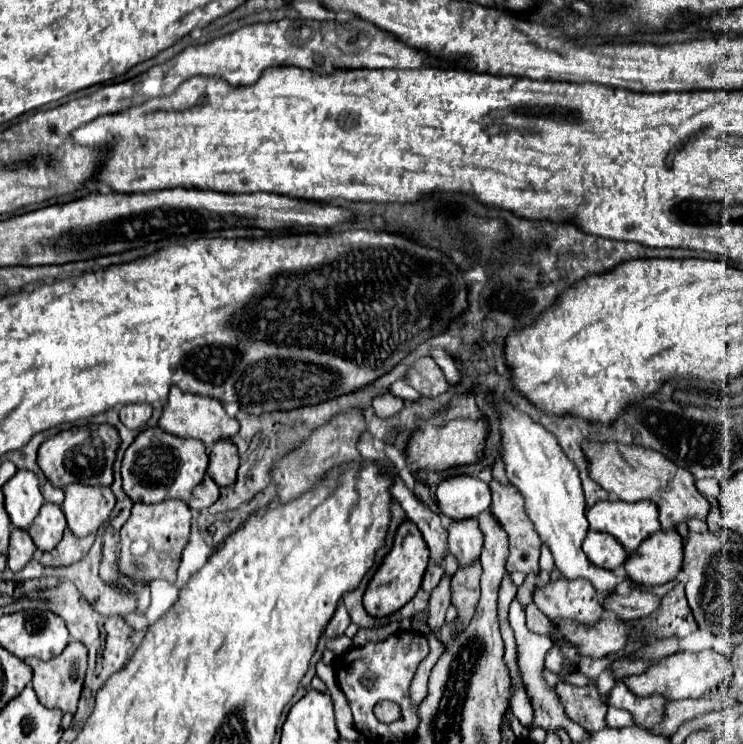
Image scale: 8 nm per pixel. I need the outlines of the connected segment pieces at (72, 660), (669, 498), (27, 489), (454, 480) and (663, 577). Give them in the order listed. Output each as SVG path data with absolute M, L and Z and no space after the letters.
M71 640L71 644L59 656L55 656L55 660L27 658L25 662L33 668L31 684L35 688L39 702L47 708L61 708L63 712L73 714L77 710L77 702L81 696L83 680L85 680L85 672L87 672L87 648L81 642Z
M587 442L583 444L587 452L589 476L601 484L609 494L619 500L651 500L659 508L659 522L663 530L675 528L679 522L685 522L689 516L705 520L709 512L709 502L695 488L695 478L685 468L667 460L661 452L623 444L623 442Z
M19 470L5 486L5 510L17 528L29 528L35 520L43 496L39 490L39 478L31 470Z
M451 476L439 482L437 502L449 520L475 518L491 506L489 486L475 476Z
M655 532L625 560L627 576L643 586L675 580L683 562L683 538L675 532Z

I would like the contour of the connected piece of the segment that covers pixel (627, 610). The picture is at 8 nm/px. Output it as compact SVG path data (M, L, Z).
M633 588L629 594L611 592L611 594L603 596L603 608L615 612L619 620L645 618L659 608L659 602L661 602L659 596L655 596L647 590L639 590L639 588Z

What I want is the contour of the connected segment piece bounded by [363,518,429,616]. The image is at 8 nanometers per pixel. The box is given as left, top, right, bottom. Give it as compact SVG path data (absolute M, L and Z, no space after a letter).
M407 518L405 522L401 522L401 526L395 532L393 548L383 558L381 566L373 574L371 582L367 584L367 590L363 594L363 606L365 606L365 610L371 616L387 616L387 614L399 610L401 606L405 606L415 596L415 592L421 588L421 578L425 574L427 562L429 562L429 548L425 544L423 536L421 536L421 532Z

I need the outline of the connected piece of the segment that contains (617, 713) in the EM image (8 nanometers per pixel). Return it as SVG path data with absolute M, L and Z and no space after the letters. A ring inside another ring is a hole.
M609 706L607 726L611 726L611 728L623 728L623 726L633 726L633 724L635 724L635 718L631 716L631 712L627 712L623 708Z

